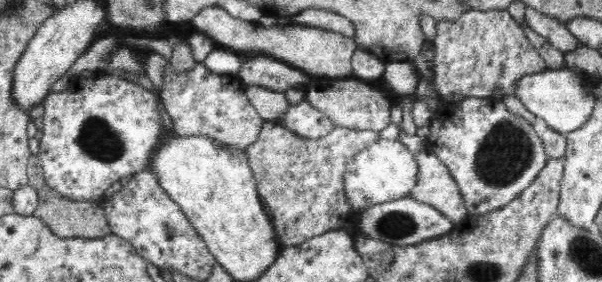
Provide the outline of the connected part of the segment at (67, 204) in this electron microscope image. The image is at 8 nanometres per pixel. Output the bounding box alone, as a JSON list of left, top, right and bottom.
[27,155,112,239]

